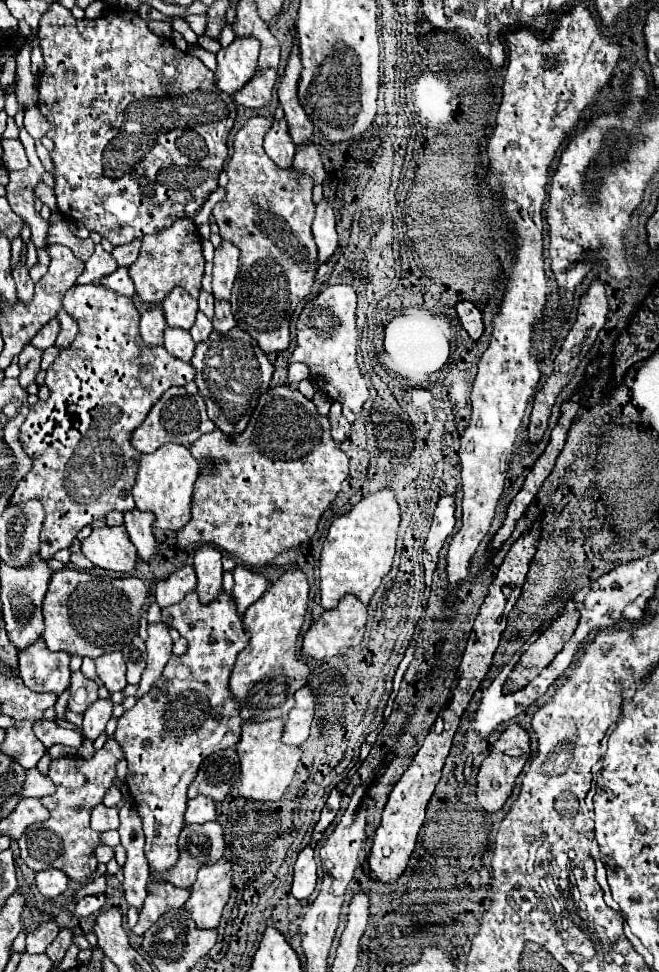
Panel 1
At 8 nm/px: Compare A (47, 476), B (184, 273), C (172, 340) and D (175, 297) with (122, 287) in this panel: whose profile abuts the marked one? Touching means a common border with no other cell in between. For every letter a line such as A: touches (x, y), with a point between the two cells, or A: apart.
A: touches (115, 291)
B: touches (131, 280)
C: apart
D: apart

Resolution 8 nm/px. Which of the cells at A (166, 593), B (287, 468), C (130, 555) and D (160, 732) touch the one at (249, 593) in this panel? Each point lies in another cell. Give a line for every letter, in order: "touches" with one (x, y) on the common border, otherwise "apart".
A: apart
B: touches (252, 567)
C: apart
D: touches (235, 605)

